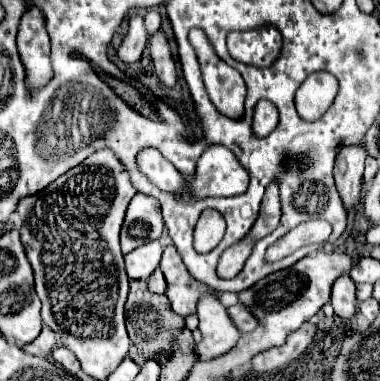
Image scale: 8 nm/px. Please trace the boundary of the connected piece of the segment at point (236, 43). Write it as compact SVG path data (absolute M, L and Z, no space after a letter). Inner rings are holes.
M265 24L255 30L229 32L227 48L235 60L265 68L277 60L281 52L281 36L275 26Z

